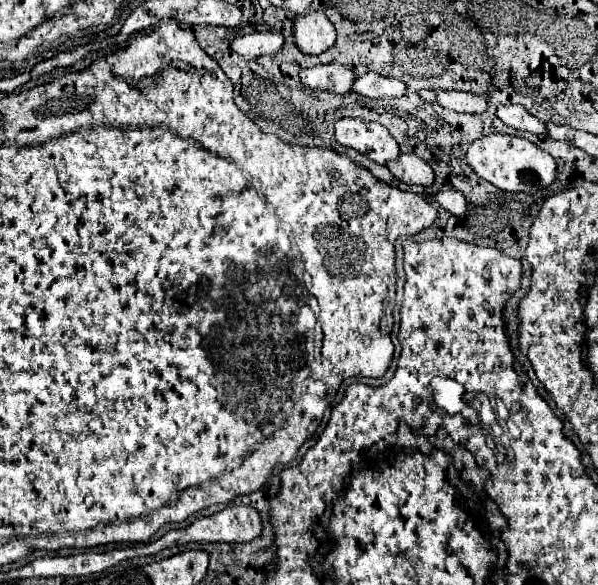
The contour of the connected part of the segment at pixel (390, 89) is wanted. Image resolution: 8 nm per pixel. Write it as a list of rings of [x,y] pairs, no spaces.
[[[367,72],[353,82],[353,92],[369,98],[393,98],[405,94],[405,84],[397,78],[381,76],[377,72]]]

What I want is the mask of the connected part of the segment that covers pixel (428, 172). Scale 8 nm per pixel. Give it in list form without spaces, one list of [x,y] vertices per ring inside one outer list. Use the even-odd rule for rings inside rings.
[[[401,154],[399,158],[387,162],[387,168],[397,180],[405,184],[429,186],[433,184],[433,178],[435,178],[431,166],[425,160],[417,158],[415,154]]]

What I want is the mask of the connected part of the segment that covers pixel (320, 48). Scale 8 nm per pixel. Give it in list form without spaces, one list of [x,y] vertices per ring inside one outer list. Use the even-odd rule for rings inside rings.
[[[321,10],[299,14],[293,18],[293,38],[301,52],[321,54],[335,44],[335,28]]]

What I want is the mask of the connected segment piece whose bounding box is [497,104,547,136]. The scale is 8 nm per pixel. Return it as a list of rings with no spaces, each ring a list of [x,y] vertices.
[[[501,104],[497,108],[497,118],[501,122],[505,122],[507,126],[513,126],[517,130],[527,130],[531,134],[545,134],[545,124],[539,122],[539,118],[535,118],[533,114],[529,114],[521,104]]]

